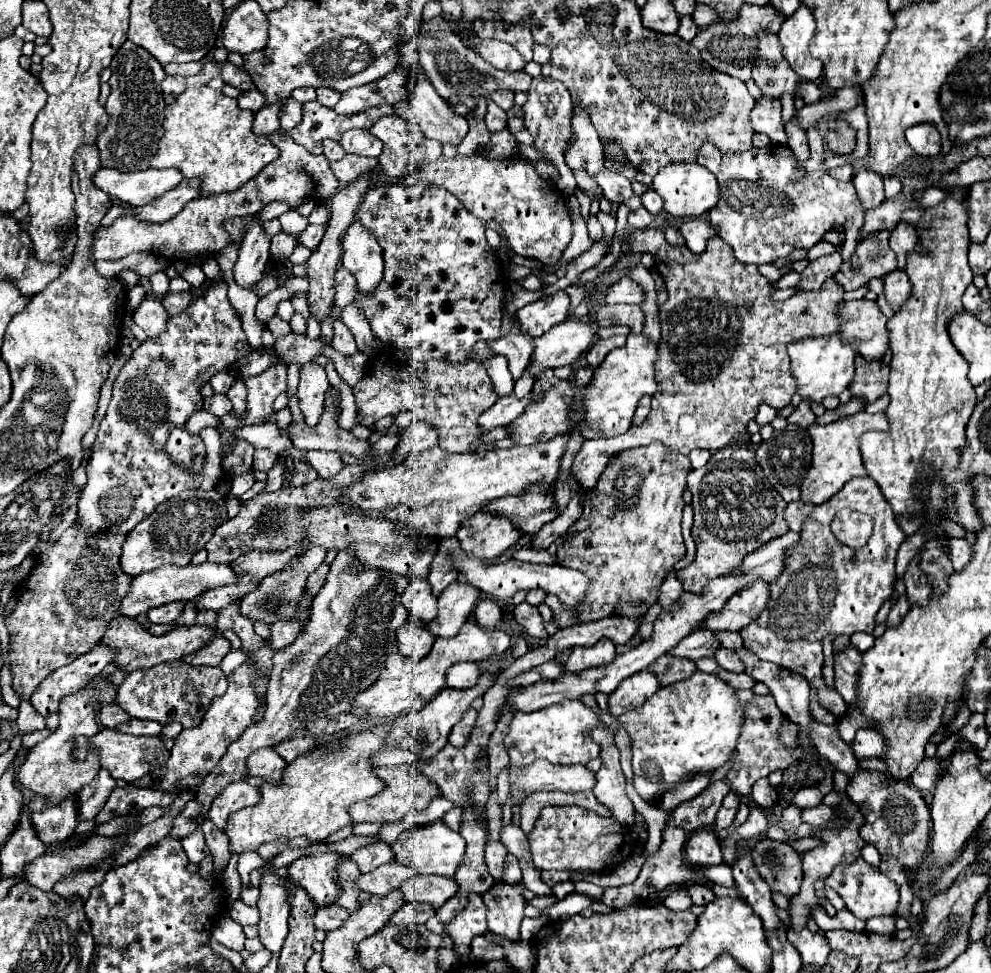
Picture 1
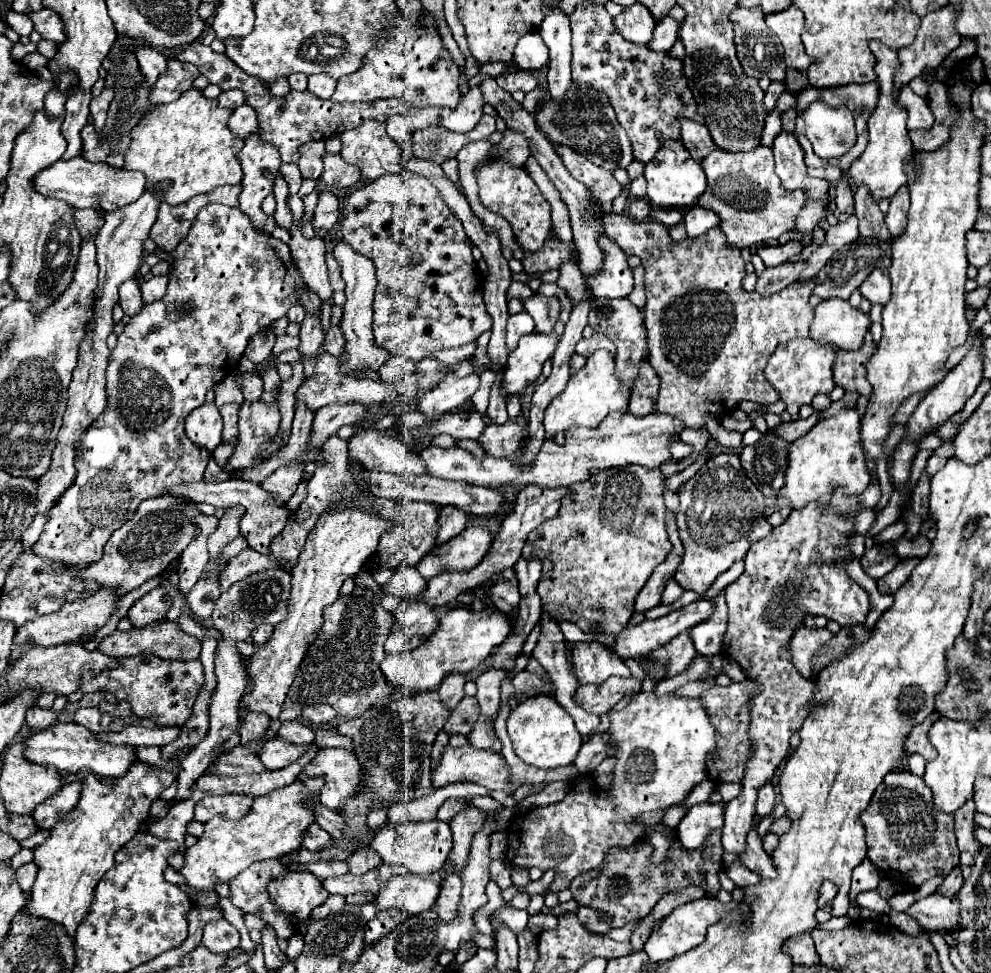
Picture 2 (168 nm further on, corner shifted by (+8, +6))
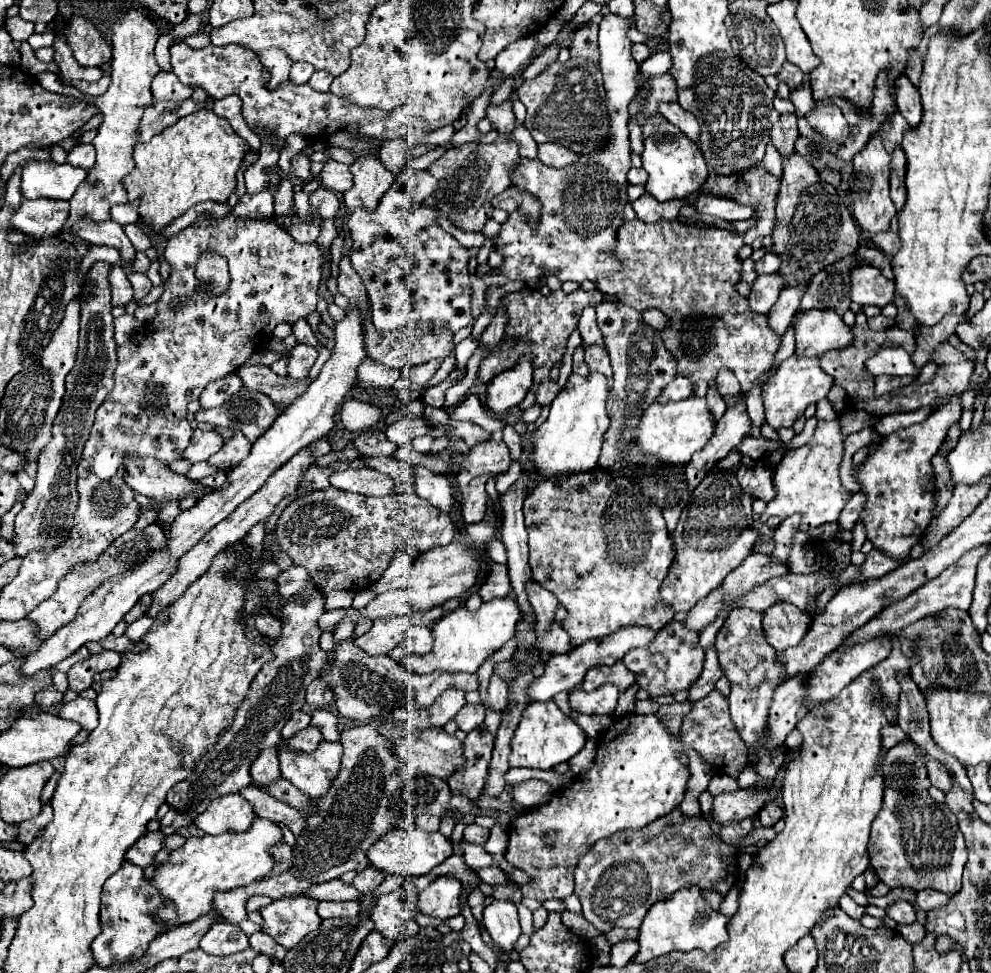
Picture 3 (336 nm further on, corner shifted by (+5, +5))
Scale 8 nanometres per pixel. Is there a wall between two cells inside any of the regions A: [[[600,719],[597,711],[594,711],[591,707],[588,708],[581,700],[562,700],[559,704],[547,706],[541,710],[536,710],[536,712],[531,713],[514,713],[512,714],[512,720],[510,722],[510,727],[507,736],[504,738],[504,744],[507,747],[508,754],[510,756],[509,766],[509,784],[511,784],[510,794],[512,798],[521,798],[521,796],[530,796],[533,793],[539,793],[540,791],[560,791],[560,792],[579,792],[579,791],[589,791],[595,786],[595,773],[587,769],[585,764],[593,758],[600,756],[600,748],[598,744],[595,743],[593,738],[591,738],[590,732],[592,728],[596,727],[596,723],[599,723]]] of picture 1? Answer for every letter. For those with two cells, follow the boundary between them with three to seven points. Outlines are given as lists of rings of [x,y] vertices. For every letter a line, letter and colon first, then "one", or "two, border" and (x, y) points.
A: two, border (509, 764), (524, 766), (537, 758), (543, 758), (556, 764), (583, 765)

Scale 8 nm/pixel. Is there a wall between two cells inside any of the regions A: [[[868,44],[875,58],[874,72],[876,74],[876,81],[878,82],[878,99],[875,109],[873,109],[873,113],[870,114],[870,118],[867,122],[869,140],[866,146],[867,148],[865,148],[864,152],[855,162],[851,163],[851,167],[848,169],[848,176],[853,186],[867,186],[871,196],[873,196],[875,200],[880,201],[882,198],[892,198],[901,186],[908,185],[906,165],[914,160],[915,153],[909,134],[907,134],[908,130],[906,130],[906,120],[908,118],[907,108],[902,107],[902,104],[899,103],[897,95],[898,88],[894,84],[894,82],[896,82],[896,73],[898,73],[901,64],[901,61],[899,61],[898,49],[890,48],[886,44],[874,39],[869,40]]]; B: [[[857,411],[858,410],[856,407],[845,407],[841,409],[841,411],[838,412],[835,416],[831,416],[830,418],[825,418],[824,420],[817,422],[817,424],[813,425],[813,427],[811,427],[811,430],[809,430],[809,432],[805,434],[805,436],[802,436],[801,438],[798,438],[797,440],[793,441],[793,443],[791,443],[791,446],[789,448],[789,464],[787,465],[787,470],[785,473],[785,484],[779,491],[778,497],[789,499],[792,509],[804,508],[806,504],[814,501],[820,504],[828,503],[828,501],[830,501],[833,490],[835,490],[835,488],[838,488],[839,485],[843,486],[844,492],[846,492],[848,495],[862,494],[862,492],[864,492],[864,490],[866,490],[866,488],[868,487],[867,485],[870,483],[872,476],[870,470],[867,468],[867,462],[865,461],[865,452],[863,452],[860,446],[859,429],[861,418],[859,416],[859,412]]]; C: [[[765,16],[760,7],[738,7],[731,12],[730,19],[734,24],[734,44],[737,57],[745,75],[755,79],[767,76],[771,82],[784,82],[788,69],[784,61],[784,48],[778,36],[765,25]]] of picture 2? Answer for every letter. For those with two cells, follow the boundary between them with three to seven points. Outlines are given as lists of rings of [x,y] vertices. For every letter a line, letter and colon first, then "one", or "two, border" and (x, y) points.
A: one
B: one
C: one

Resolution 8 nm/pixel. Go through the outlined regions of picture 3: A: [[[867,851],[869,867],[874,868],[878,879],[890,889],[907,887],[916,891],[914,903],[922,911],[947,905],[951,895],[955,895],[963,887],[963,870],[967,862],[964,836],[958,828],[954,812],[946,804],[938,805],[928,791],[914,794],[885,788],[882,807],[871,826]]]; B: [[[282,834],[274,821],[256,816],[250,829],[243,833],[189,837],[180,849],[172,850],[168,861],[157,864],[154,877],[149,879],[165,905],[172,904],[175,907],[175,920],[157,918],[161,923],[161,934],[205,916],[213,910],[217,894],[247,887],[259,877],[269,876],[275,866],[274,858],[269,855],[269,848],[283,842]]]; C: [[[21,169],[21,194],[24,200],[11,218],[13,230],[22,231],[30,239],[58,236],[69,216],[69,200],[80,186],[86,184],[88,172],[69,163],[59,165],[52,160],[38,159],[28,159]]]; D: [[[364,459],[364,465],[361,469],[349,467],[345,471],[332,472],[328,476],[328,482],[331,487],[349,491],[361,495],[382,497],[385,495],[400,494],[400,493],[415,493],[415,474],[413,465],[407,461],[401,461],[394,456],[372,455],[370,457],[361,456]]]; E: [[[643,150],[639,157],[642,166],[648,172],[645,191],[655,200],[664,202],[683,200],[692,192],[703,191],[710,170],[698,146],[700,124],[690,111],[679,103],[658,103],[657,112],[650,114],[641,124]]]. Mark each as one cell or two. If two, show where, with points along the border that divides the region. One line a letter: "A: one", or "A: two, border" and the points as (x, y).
A: two, border (916, 891), (921, 888), (934, 888), (950, 895)
B: one
C: two, border (24, 199), (46, 197), (48, 199), (64, 199), (68, 201)
D: two, border (365, 467), (374, 468), (385, 474), (393, 482), (392, 489), (394, 493)
E: two, border (657, 112), (675, 124), (697, 145)

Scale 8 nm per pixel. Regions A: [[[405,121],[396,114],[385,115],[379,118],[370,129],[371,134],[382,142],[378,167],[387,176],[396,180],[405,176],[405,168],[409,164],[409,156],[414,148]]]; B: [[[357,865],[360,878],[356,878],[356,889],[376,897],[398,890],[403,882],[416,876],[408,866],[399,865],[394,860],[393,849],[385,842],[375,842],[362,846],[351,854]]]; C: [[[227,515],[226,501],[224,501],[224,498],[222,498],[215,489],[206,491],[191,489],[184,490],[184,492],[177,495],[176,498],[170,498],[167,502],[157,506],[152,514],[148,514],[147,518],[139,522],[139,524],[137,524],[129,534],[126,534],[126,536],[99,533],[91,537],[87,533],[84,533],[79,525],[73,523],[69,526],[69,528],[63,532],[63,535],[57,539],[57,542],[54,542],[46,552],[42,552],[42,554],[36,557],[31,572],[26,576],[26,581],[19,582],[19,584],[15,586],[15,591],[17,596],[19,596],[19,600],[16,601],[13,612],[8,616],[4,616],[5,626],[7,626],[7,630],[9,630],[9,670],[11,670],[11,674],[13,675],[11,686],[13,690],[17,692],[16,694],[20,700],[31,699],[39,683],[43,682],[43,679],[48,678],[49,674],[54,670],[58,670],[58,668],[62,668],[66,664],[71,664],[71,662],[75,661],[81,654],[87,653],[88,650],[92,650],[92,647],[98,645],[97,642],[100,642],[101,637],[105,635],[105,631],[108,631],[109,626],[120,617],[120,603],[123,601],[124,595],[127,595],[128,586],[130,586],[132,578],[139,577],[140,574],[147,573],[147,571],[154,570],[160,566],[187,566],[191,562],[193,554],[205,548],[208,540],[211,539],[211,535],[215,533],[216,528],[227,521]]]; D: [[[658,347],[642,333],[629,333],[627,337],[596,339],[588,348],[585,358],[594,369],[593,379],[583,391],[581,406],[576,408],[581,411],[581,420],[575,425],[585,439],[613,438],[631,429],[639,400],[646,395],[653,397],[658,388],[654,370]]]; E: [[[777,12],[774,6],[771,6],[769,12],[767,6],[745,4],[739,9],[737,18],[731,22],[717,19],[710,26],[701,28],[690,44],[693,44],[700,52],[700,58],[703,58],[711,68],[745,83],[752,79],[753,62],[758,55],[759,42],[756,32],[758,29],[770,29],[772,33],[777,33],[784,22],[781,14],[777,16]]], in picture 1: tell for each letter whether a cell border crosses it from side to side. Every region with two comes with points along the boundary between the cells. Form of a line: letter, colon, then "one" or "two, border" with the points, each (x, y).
A: one
B: two, border (393, 858), (391, 861), (383, 863), (367, 873), (360, 874)
C: two, border (124, 536), (119, 550), (118, 563), (119, 567), (131, 578)
D: two, border (626, 337), (625, 342), (621, 346), (615, 347), (594, 369)
E: one

